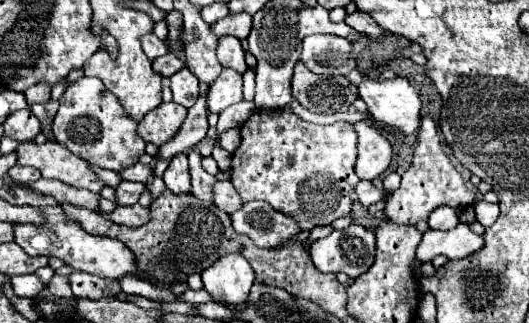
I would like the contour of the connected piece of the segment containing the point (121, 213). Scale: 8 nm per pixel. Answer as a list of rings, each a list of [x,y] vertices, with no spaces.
[[[134,204],[134,206],[116,206],[112,212],[102,212],[98,210],[98,214],[102,214],[104,218],[116,222],[116,224],[124,224],[124,226],[132,226],[132,228],[138,228],[142,224],[148,222],[148,208],[142,208],[140,204]]]

